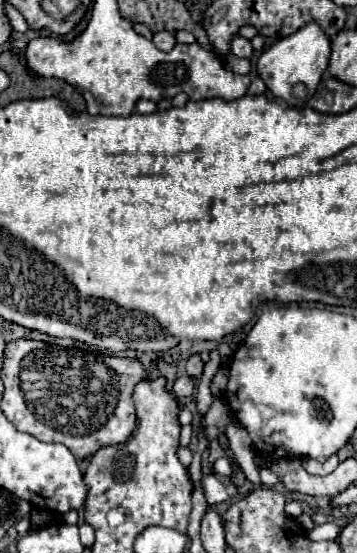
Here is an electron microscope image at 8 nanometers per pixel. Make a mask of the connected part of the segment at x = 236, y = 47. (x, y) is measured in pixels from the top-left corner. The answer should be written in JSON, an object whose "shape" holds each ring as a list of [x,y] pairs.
{"shape":[[[236,35],[232,41],[230,41],[230,51],[236,55],[236,57],[250,57],[252,55],[252,45],[248,39]]]}

